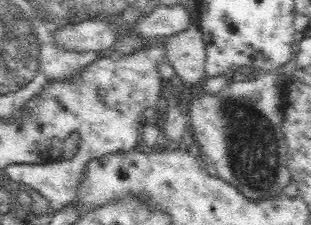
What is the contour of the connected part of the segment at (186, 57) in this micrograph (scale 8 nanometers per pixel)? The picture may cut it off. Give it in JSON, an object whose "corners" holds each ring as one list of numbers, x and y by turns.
{"corners":[[196,24,176,36,163,39,164,62,174,69,186,85,194,85,205,79,205,46]]}

